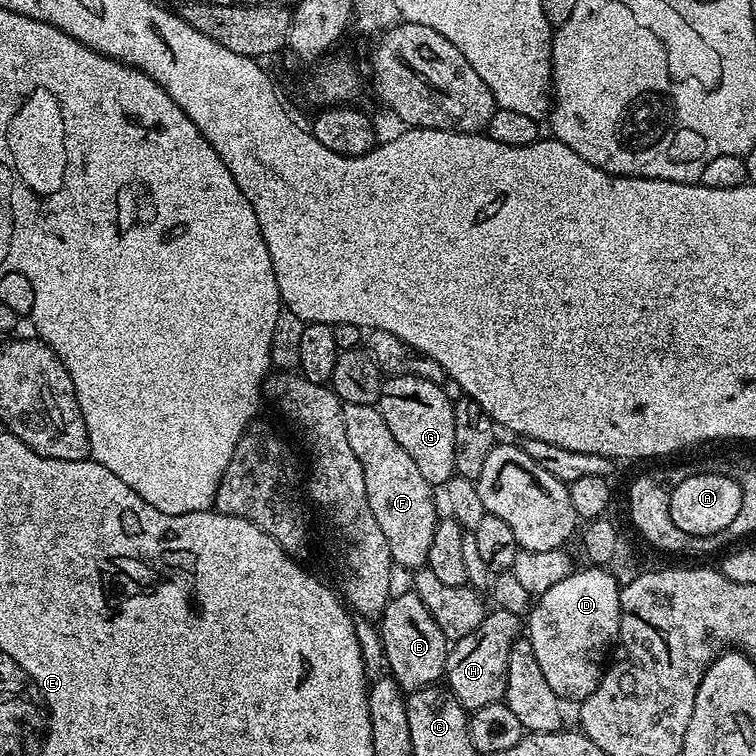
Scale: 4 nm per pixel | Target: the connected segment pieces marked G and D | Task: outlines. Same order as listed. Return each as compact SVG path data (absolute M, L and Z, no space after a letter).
M390 376L380 387L378 407L382 422L394 434L398 446L410 454L422 478L433 486L443 486L456 476L454 466L454 410L441 385L417 376Z
M585 566L586 568L574 570L566 578L562 578L562 582L557 582L556 585L550 586L550 590L546 590L540 596L535 597L534 603L536 604L532 608L532 613L529 614L528 620L526 616L526 638L534 646L534 654L538 658L538 666L542 666L542 674L546 678L546 682L550 685L550 690L554 690L554 694L560 697L561 701L579 702L588 697L597 686L600 685L600 677L602 675L602 669L605 667L606 659L604 660L604 651L608 647L613 647L614 641L620 634L620 589L621 585L617 584L616 579L604 566Z

